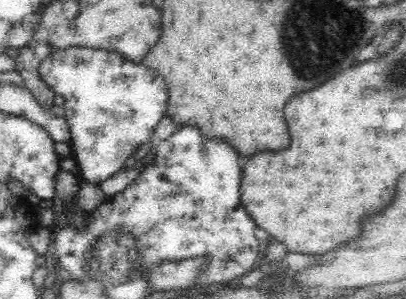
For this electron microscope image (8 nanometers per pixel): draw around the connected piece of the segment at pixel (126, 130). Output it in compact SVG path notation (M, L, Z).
M71 47L47 55L39 65L39 75L55 95L65 99L65 117L71 137L72 156L76 158L82 177L93 184L101 184L116 172L124 169L123 162L145 146L153 135L155 126L165 116L168 97L166 83L155 70L148 70L139 63L123 59L115 51L103 51L87 47Z

